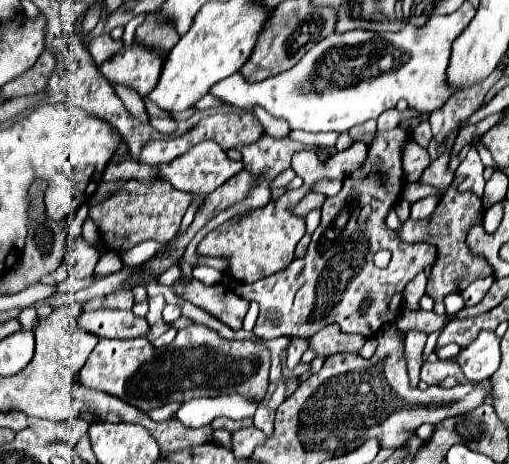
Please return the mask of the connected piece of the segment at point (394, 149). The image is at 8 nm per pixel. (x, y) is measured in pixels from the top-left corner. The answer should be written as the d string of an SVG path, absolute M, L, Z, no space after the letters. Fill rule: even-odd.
M400 127L388 133L378 131L374 141L368 145L368 155L362 167L344 179L336 197L324 201L322 221L312 235L308 253L302 259L296 259L288 269L284 269L284 273L276 273L252 285L238 285L234 289L238 297L248 303L256 301L260 307L258 321L252 329L256 337L300 337L308 341L332 323L340 325L342 333L374 337L382 325L398 317L402 309L402 291L416 275L414 261L418 261L418 271L432 267L432 261L436 261L436 247L428 243L408 245L384 225L388 211L398 203L404 187L402 149L408 141L410 133ZM364 205L370 205L372 213L364 223L360 223L358 213ZM380 249L392 251L388 269L378 269L372 261L372 255ZM392 283L396 283L396 305L392 305ZM364 301L368 301L368 307L358 315L358 305Z

